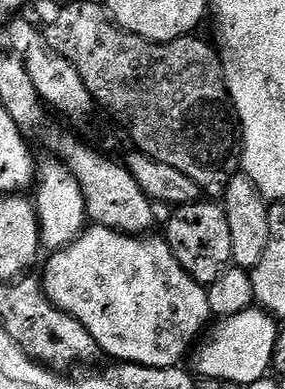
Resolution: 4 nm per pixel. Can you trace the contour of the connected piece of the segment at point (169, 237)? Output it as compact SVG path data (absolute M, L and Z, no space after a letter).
M199 201L175 206L170 220L164 224L166 244L176 253L176 261L198 283L209 285L228 270L234 262L232 257L232 229L228 229L226 208L218 201Z

